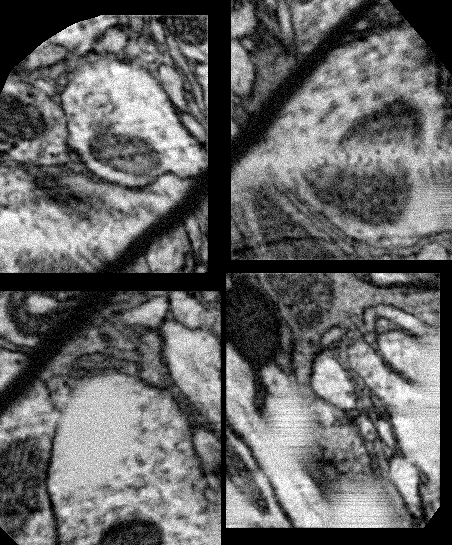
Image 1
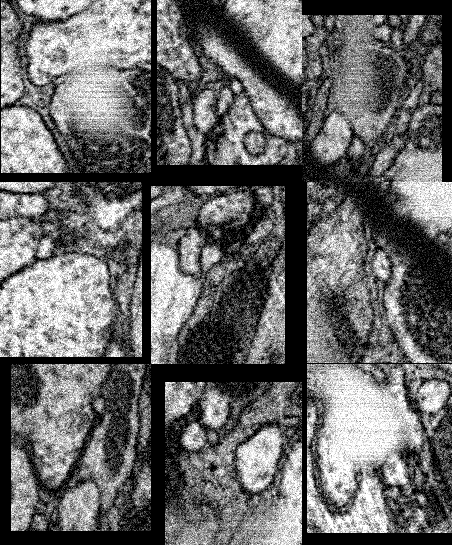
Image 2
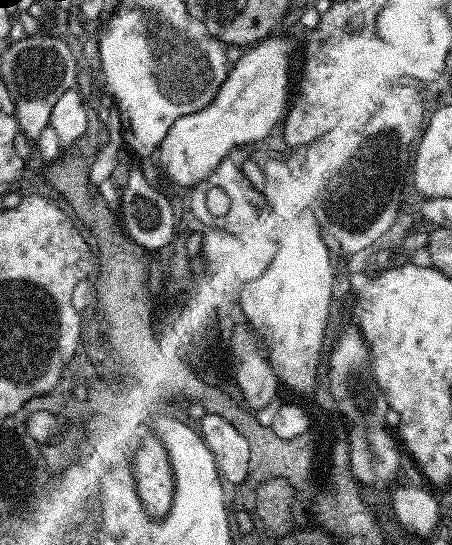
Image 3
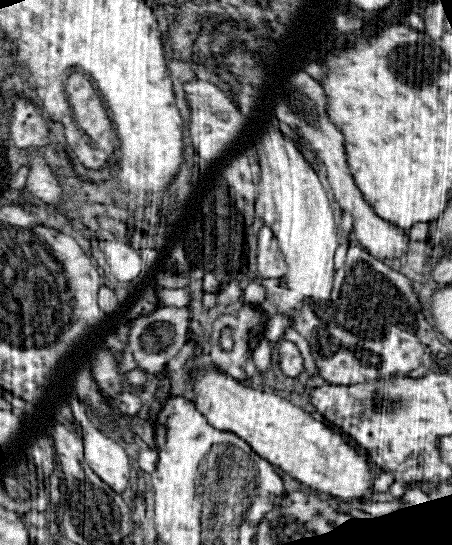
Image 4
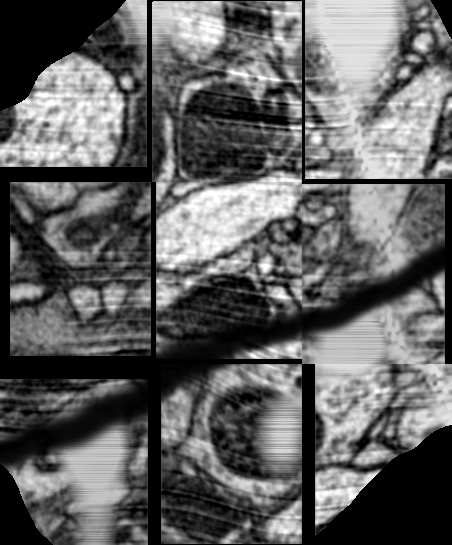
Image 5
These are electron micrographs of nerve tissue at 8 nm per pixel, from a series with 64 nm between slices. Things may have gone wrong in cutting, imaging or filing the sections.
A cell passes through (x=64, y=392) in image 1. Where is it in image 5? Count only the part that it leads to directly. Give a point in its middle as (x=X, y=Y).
(x=125, y=80)

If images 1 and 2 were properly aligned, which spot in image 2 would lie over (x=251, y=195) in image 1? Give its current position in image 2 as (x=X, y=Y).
(x=334, y=259)

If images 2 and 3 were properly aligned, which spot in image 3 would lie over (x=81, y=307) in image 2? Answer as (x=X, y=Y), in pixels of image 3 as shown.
(x=379, y=318)

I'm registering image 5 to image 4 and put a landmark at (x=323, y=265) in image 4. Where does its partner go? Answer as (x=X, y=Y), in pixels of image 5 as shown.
(x=222, y=198)

